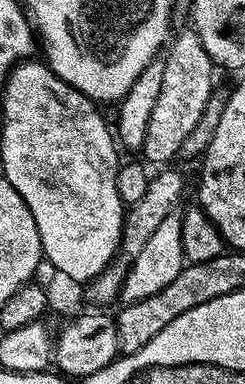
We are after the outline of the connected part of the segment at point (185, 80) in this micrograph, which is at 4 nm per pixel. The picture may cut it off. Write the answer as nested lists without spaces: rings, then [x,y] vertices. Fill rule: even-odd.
[[[185,28],[175,38],[176,35],[171,39],[166,55],[163,57],[165,72],[162,88],[146,129],[142,158],[148,164],[151,164],[150,162],[168,164],[171,163],[168,161],[172,157],[175,159],[179,155],[182,144],[185,143],[190,132],[198,128],[198,122],[206,113],[207,102],[214,91],[214,85],[212,85],[214,67],[210,56],[206,56],[206,48],[202,48],[202,40],[198,40],[196,31]]]

